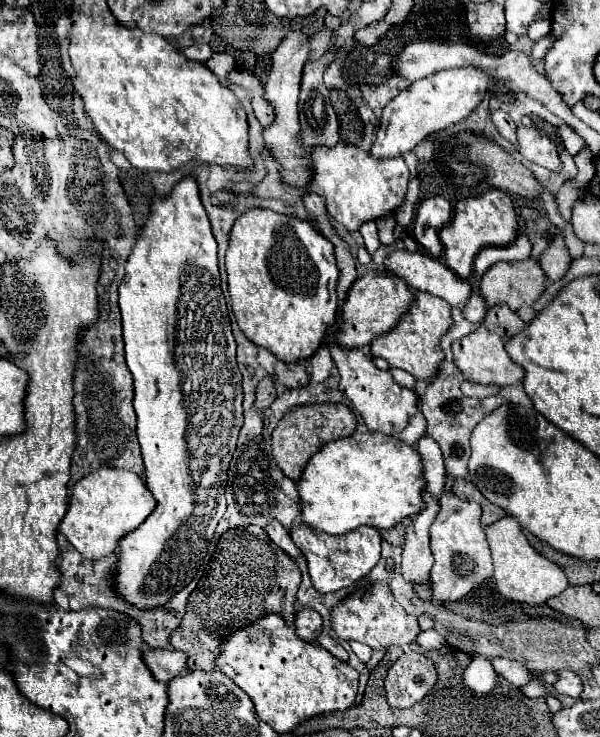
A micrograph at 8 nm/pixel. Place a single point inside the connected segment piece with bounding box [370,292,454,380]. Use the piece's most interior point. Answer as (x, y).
(414, 345)

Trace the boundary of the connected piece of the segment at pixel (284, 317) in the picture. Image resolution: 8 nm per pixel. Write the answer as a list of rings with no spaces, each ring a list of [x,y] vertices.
[[[262,208],[246,210],[246,214],[236,220],[230,232],[226,272],[232,310],[240,330],[248,340],[270,350],[278,360],[286,364],[308,360],[318,350],[328,328],[336,320],[338,268],[334,260],[334,246],[326,238],[322,238],[310,222],[302,222],[294,216],[276,214]]]

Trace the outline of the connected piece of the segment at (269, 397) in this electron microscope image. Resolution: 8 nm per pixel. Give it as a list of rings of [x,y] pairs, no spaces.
[[[268,376],[268,378],[264,378],[262,382],[258,382],[258,386],[256,386],[256,408],[258,410],[266,410],[266,408],[270,408],[270,404],[276,400],[276,388],[274,388],[274,384],[272,384],[272,378]]]

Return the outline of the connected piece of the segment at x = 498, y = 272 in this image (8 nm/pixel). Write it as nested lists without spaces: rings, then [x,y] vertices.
[[[528,258],[522,262],[498,262],[482,276],[480,282],[480,294],[484,296],[488,308],[496,304],[508,304],[512,310],[518,310],[520,306],[528,304],[532,306],[546,288],[546,274],[536,258]]]

